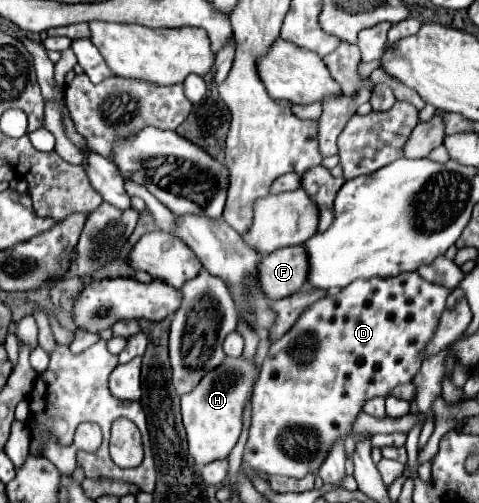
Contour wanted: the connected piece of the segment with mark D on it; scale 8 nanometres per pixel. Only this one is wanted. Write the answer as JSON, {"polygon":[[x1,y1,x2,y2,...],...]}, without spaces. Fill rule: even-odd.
{"polygon":[[400,272,394,278,386,278,386,280,354,280,350,286,342,288,336,294,330,294,322,300,318,300,316,304,312,304,302,316,300,320,294,324,294,328,290,328,280,340,276,340,270,350,268,356,264,358,264,364,260,368,260,376,254,384,254,394,252,394,252,424,250,424,250,436,248,436,248,444,244,450,244,462,248,466,252,466,256,472,260,474,278,474,278,476,292,476,292,478,302,478,310,472,318,472,322,460,326,458,328,450,332,448,332,442,340,436,350,434,350,426,352,420,356,418,356,414,362,410,362,404,374,396,388,396,388,392,402,384,402,382,410,382,412,376,418,372,422,358,420,352,424,350,424,346,428,344,428,340,432,338,438,318,444,310,446,298,450,294,450,288,438,286,438,284,430,284,424,278,420,278,418,272]]}

